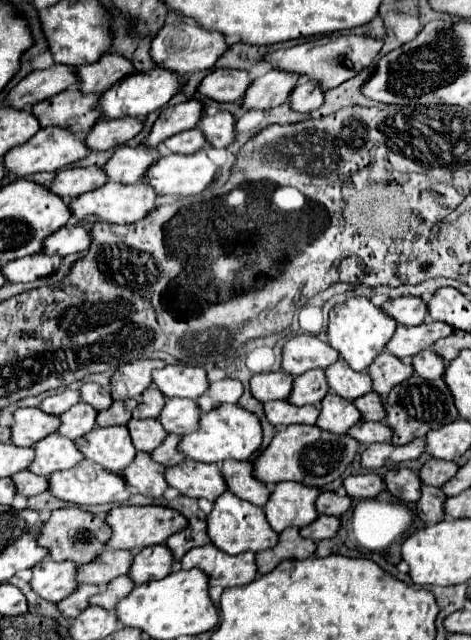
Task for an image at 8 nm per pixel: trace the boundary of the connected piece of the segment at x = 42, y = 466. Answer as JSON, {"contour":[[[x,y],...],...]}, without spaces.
{"contour":[[[59,433],[35,443],[35,453],[37,455],[29,467],[35,475],[51,475],[53,471],[75,467],[85,459],[73,441]]]}

